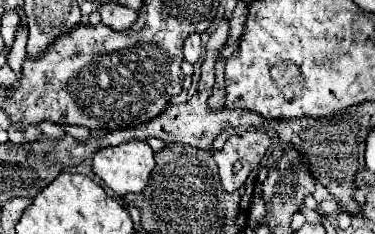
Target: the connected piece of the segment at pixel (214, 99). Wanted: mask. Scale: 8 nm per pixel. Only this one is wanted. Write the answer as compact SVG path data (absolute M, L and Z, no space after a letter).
M218 58L216 62L216 84L214 84L214 92L208 98L208 106L210 108L224 108L226 102L226 90L224 90L224 62L226 58Z

